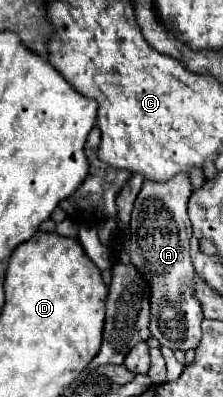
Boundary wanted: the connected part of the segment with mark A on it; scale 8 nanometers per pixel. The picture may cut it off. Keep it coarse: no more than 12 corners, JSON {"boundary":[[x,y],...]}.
{"boundary":[[188,175],[144,181],[130,263],[162,347],[200,345]]}

